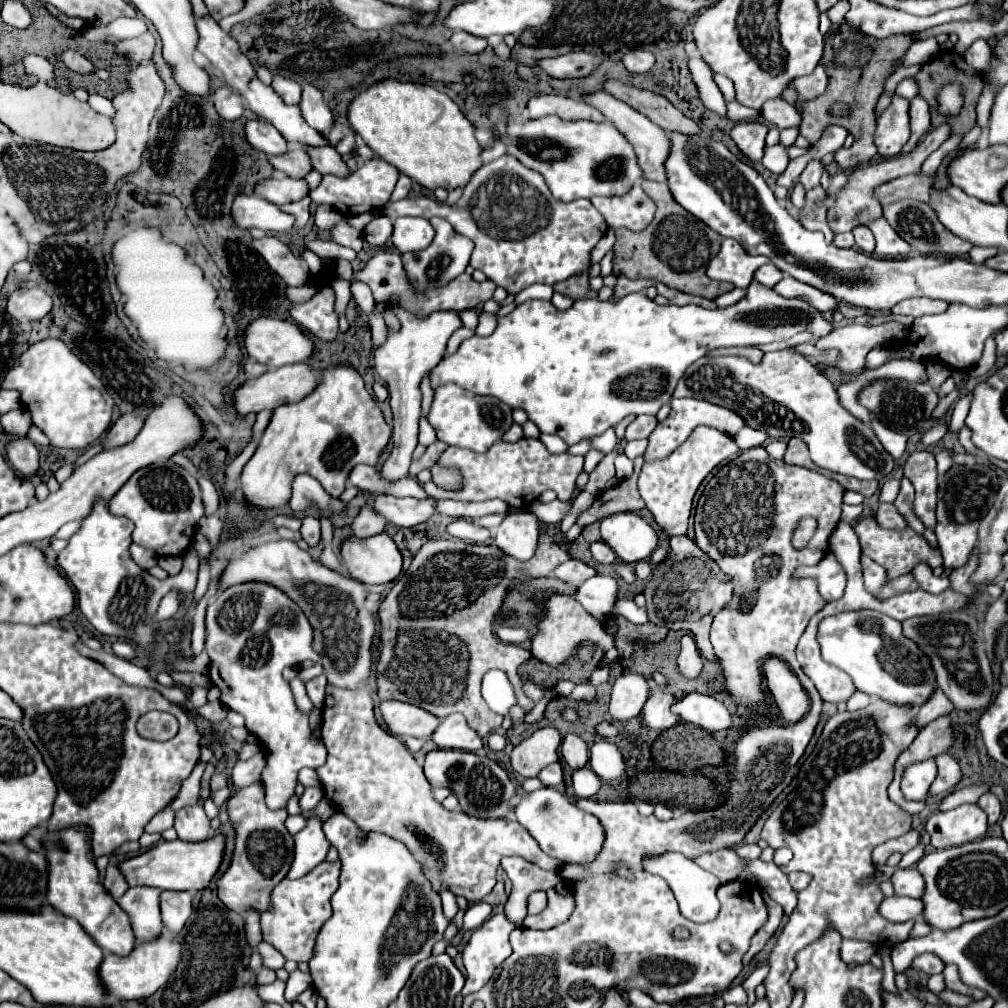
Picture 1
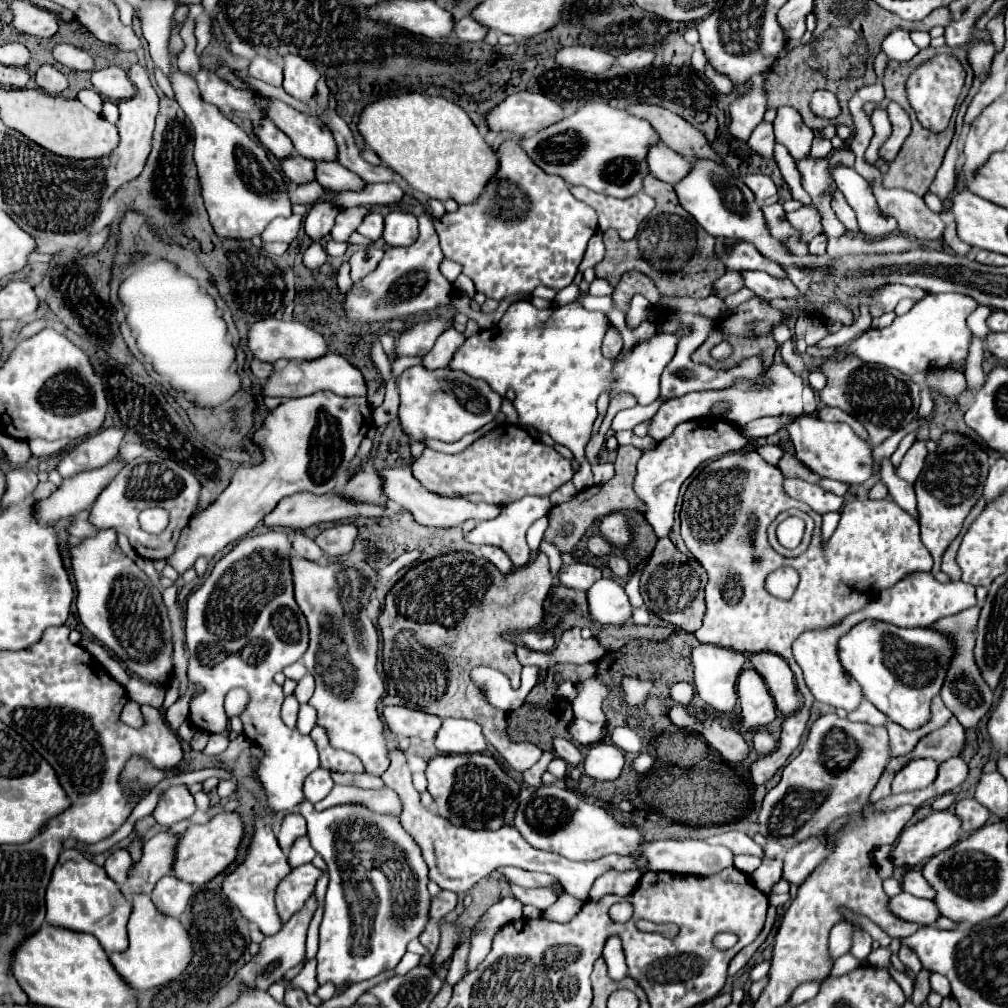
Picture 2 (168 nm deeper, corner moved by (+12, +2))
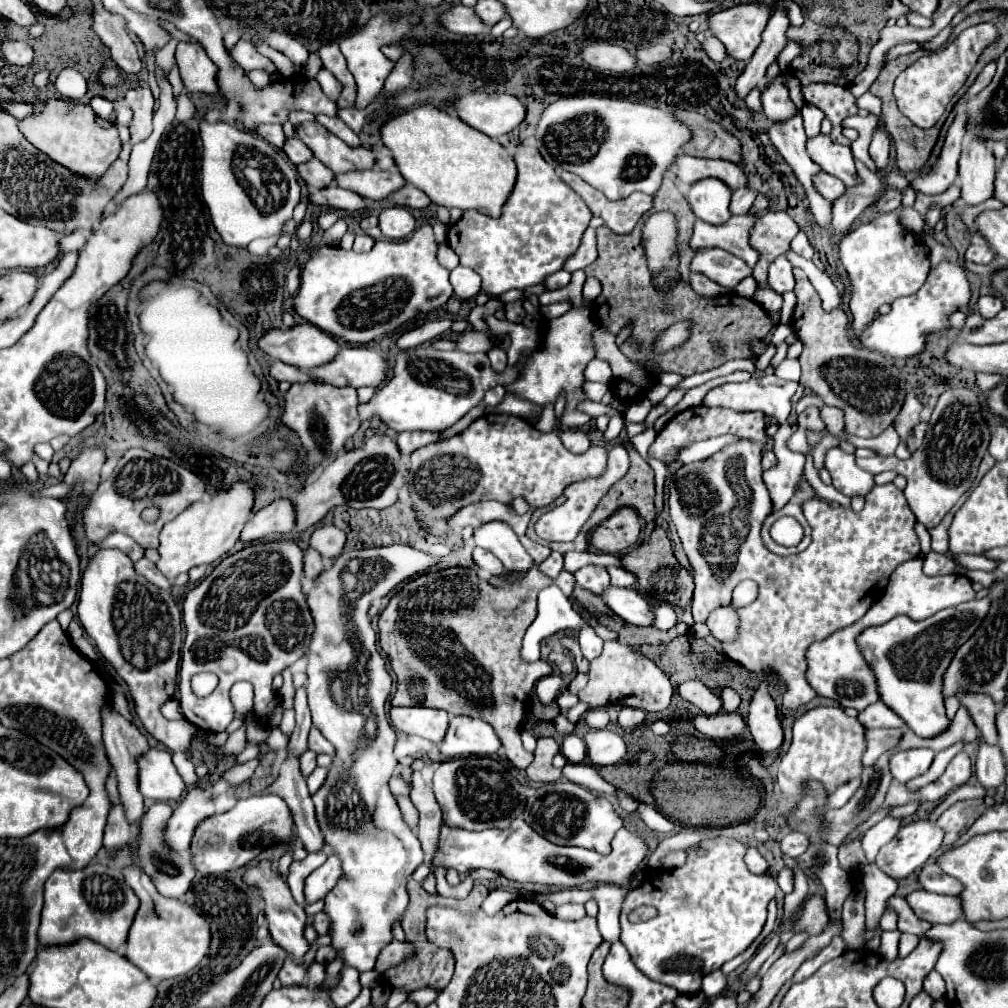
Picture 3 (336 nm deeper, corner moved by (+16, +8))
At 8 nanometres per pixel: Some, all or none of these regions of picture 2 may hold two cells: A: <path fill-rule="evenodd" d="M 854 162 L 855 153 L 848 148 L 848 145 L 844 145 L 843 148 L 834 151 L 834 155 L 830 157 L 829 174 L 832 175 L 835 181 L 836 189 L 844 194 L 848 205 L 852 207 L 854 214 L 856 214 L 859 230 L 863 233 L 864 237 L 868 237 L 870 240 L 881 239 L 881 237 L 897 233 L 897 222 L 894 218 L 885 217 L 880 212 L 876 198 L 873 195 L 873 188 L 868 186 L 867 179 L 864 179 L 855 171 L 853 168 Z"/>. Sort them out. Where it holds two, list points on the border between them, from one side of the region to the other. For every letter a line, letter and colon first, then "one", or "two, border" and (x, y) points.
A: two, border (852, 168), (847, 165), (837, 164), (832, 169), (832, 174)

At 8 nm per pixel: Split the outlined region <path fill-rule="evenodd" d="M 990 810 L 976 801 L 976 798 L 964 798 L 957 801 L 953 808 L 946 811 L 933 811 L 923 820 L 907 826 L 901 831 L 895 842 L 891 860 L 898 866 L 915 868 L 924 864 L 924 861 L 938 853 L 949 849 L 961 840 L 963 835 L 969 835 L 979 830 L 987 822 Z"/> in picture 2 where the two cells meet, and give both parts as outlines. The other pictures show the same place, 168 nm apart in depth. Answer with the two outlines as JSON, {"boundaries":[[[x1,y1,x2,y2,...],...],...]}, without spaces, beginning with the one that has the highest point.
{"boundaries":[[[964,798,957,801,953,807,956,816,960,818,962,835,969,835,979,830,987,822,990,810,976,801,976,798]],[[953,808,946,811,933,811,923,820,907,826,901,831,895,842,891,854,891,860,898,866,915,868,924,864,924,861,938,853,949,849,962,838,961,820,956,816]]]}

